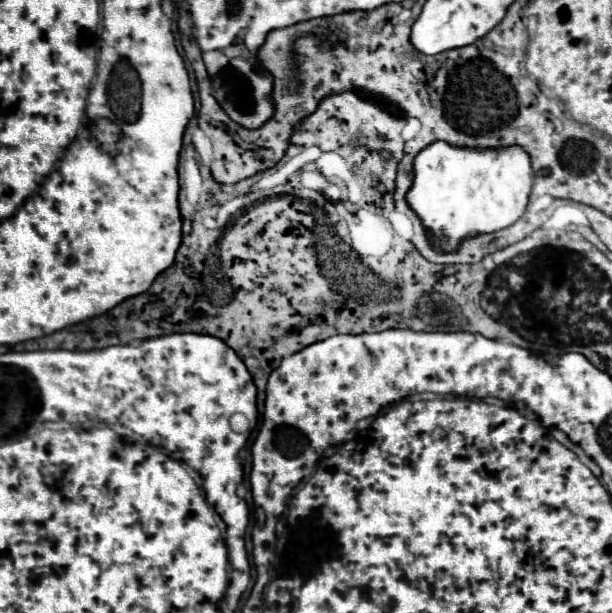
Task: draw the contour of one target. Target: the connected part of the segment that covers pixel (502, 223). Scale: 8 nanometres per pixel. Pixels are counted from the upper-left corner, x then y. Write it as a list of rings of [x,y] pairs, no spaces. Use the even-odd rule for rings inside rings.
[[[435,141],[415,157],[413,169],[415,179],[407,203],[443,251],[457,249],[465,237],[513,225],[525,213],[533,187],[531,157],[519,145],[483,149]]]

